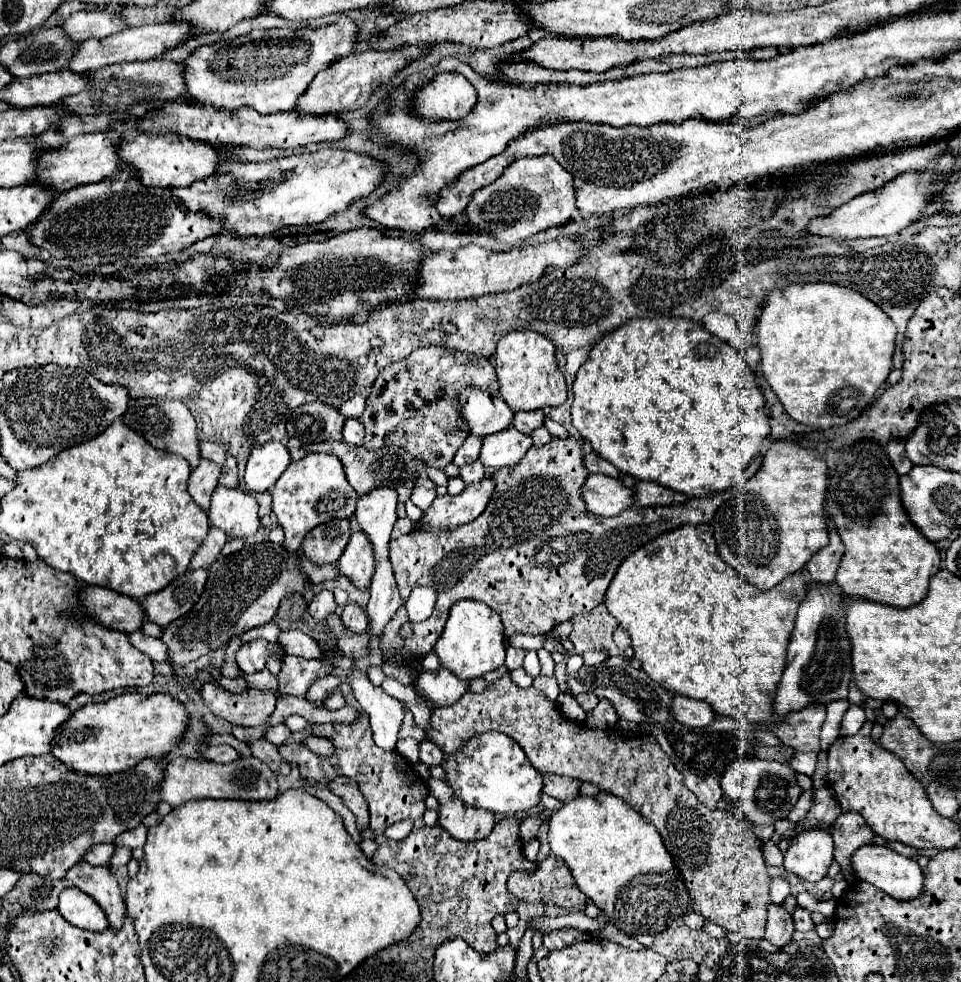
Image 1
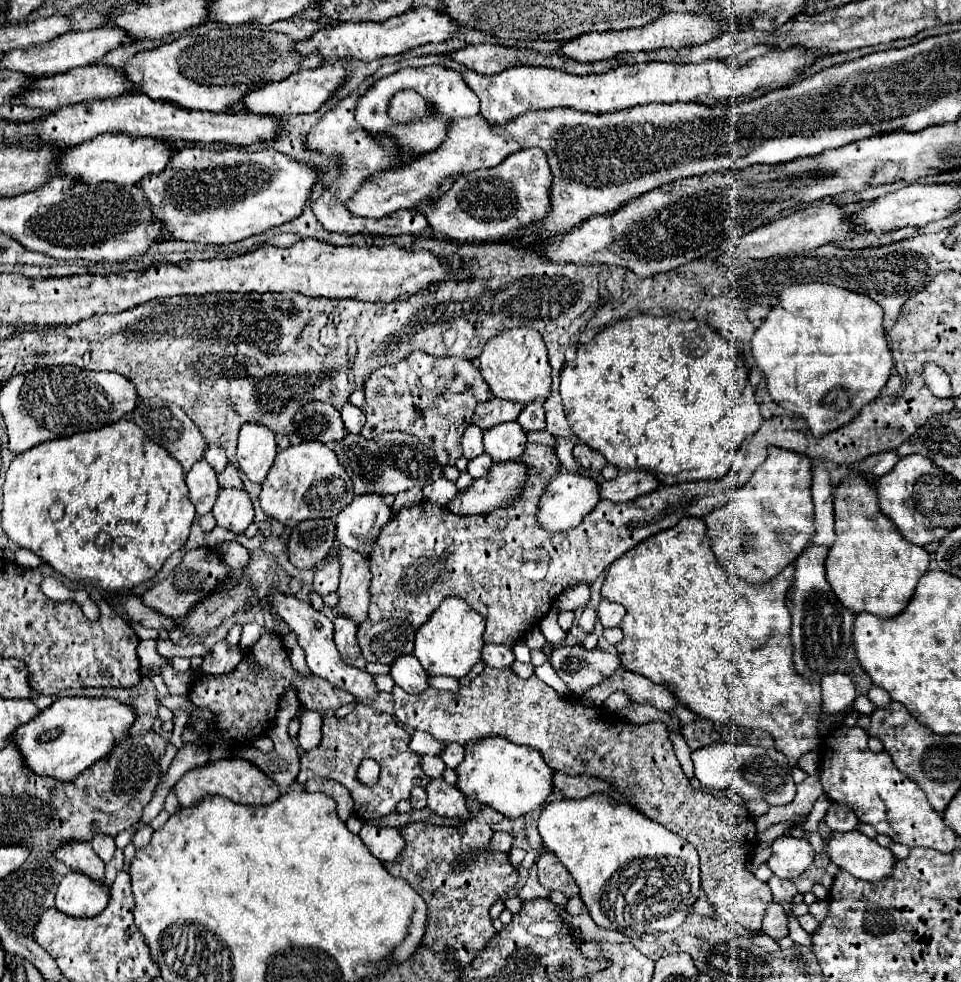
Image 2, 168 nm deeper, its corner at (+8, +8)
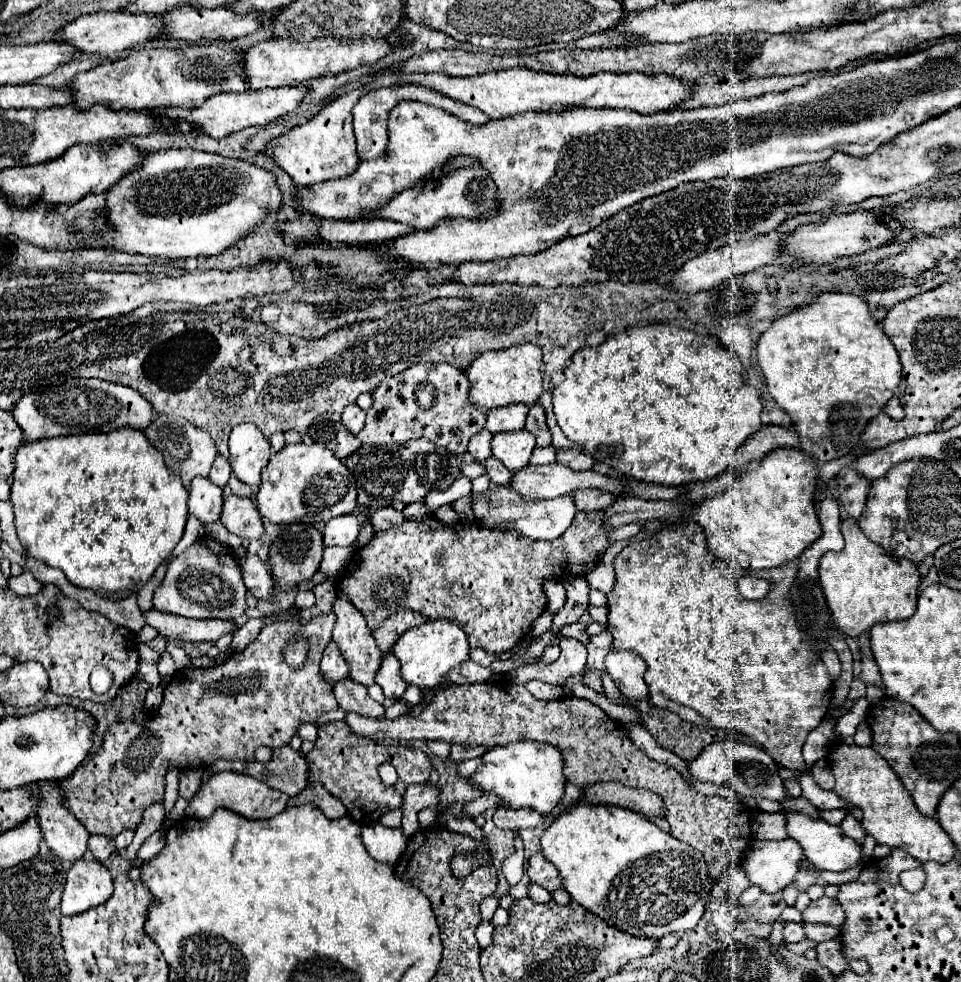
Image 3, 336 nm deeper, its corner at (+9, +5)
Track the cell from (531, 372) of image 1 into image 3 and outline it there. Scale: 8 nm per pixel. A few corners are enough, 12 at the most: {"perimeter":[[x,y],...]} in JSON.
{"perimeter":[[541,348],[483,352],[467,370],[485,410],[535,404]]}

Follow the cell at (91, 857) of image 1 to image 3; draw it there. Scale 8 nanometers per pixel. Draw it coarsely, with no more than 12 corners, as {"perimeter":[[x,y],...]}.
{"perimeter":[[91,836],[89,850],[95,860],[107,860],[117,848],[107,836]]}

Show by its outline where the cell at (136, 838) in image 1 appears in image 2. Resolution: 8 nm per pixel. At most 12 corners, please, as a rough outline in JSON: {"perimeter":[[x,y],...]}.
{"perimeter":[[150,825],[138,829],[138,833],[132,839],[134,847],[148,845],[152,839],[152,829]]}

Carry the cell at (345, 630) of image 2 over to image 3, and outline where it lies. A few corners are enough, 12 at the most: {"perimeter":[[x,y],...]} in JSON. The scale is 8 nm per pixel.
{"perimeter":[[331,640],[323,650],[321,676],[333,684],[349,674],[349,662]]}

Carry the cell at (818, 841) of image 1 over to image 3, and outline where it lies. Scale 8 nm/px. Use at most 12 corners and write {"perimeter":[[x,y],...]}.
{"perimeter":[[793,838],[755,840],[743,858],[751,884],[779,892],[799,872]]}

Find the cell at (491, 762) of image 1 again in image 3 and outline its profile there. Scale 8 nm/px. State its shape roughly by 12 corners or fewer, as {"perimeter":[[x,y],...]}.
{"perimeter":[[491,748],[471,776],[501,808],[549,814],[563,796],[559,750]]}

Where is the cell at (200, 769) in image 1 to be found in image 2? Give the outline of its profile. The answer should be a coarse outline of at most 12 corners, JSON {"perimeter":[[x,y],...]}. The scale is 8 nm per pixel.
{"perimeter":[[244,759],[192,769],[176,783],[182,807],[206,795],[268,805],[278,785]]}

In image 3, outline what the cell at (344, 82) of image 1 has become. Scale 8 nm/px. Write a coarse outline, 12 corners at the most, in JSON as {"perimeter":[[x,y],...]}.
{"perimeter":[[303,84],[223,92],[199,108],[157,108],[215,138],[291,114]]}

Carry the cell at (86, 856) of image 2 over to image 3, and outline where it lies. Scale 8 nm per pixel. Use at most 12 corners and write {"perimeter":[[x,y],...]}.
{"perimeter":[[41,782],[39,826],[55,856],[83,858],[89,832],[67,812],[59,788]]}

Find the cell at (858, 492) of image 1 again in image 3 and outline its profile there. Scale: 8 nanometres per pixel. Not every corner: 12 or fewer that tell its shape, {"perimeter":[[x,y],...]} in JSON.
{"perimeter":[[855,518],[819,580],[837,628],[859,636],[911,618],[917,564],[873,544]]}

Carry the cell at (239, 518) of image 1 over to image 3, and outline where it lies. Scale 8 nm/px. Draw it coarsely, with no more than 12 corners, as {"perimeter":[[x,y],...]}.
{"perimeter":[[227,496],[221,524],[247,540],[263,534],[249,498]]}

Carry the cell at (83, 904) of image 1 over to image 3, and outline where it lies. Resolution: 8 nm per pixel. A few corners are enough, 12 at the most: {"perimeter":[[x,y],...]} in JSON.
{"perimeter":[[81,858],[67,872],[65,916],[109,900],[113,880],[97,860]]}

